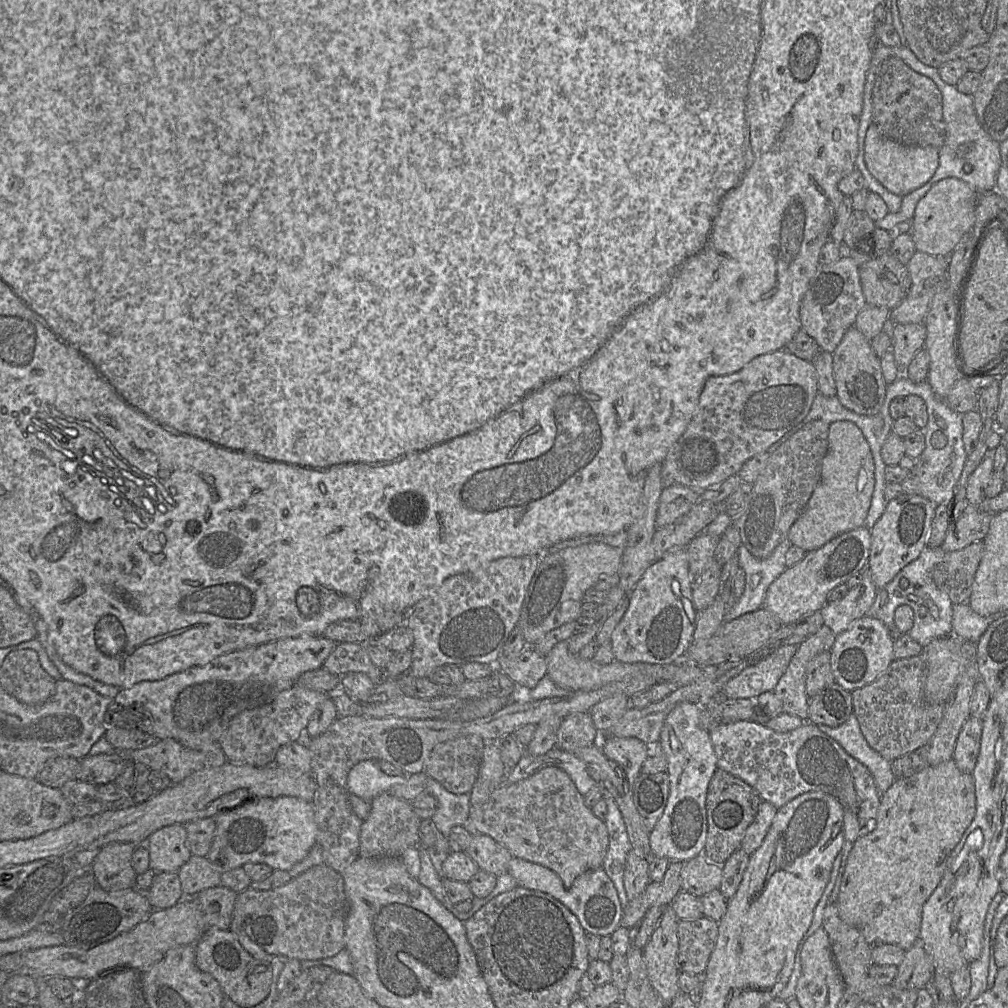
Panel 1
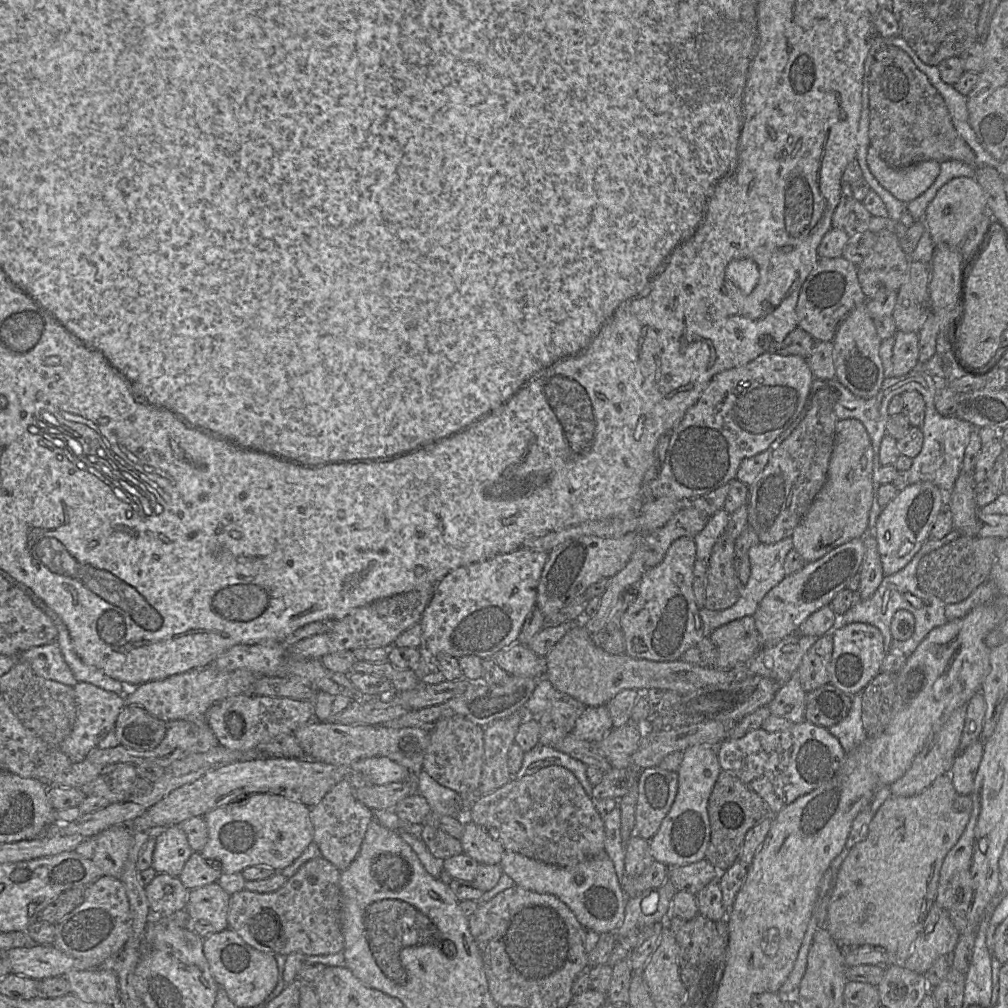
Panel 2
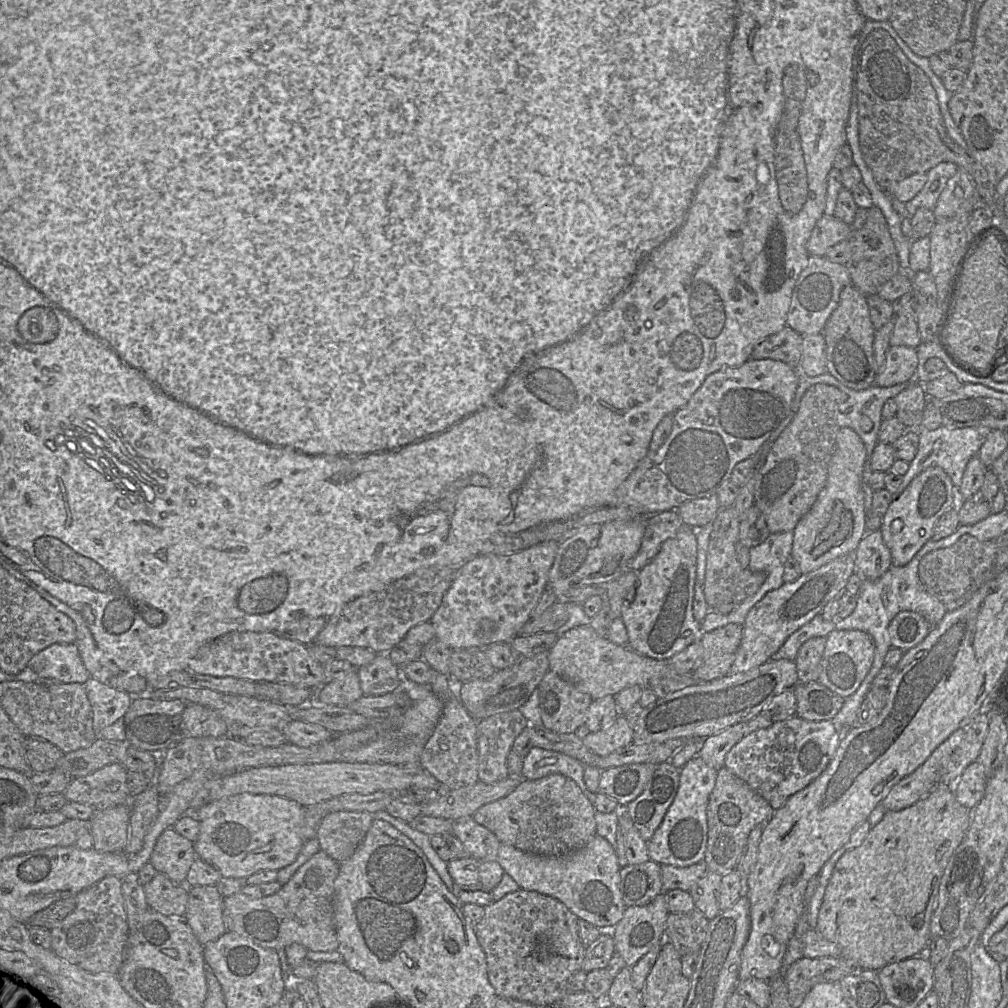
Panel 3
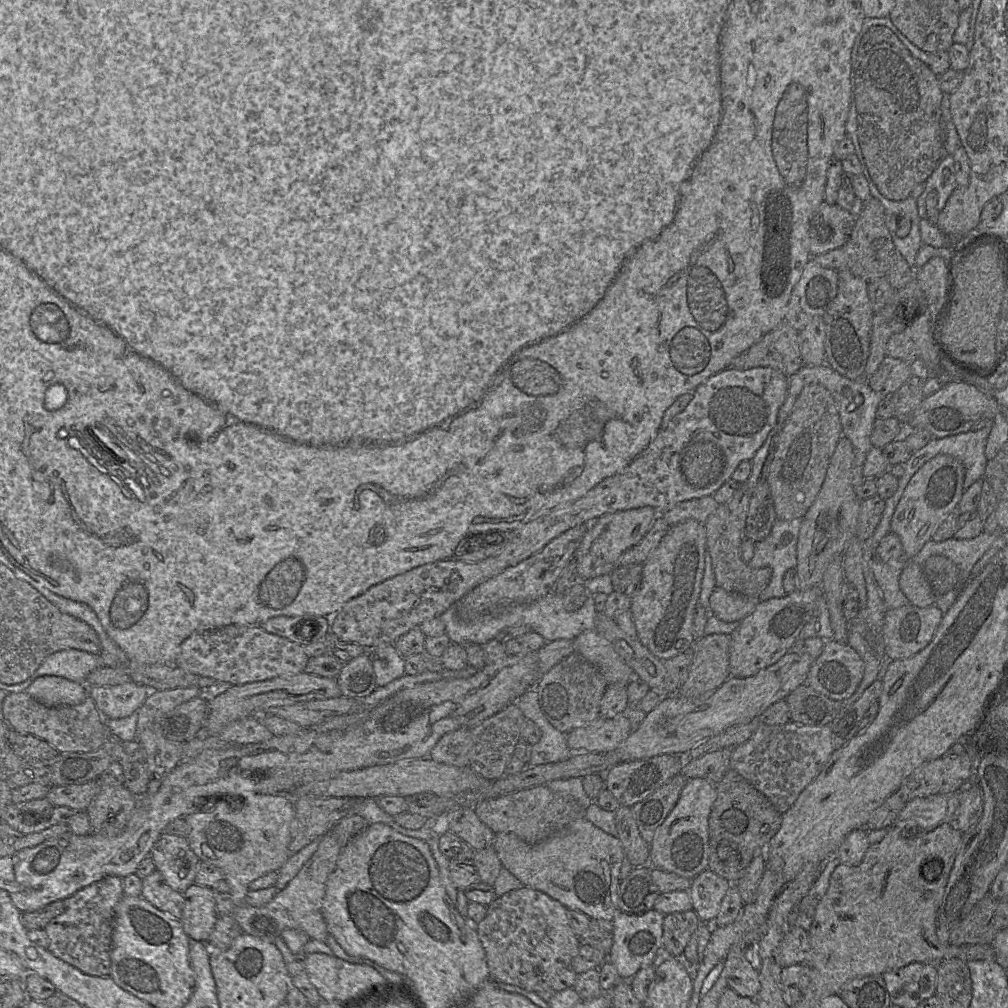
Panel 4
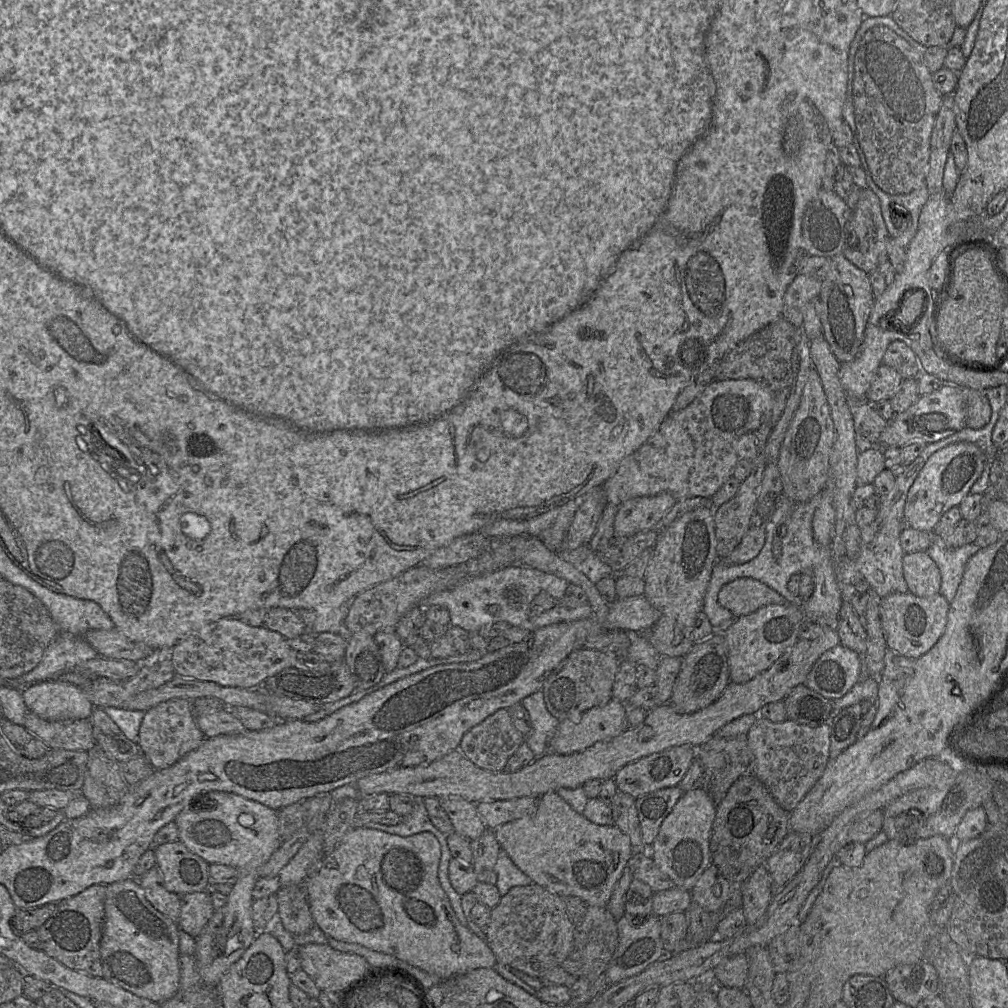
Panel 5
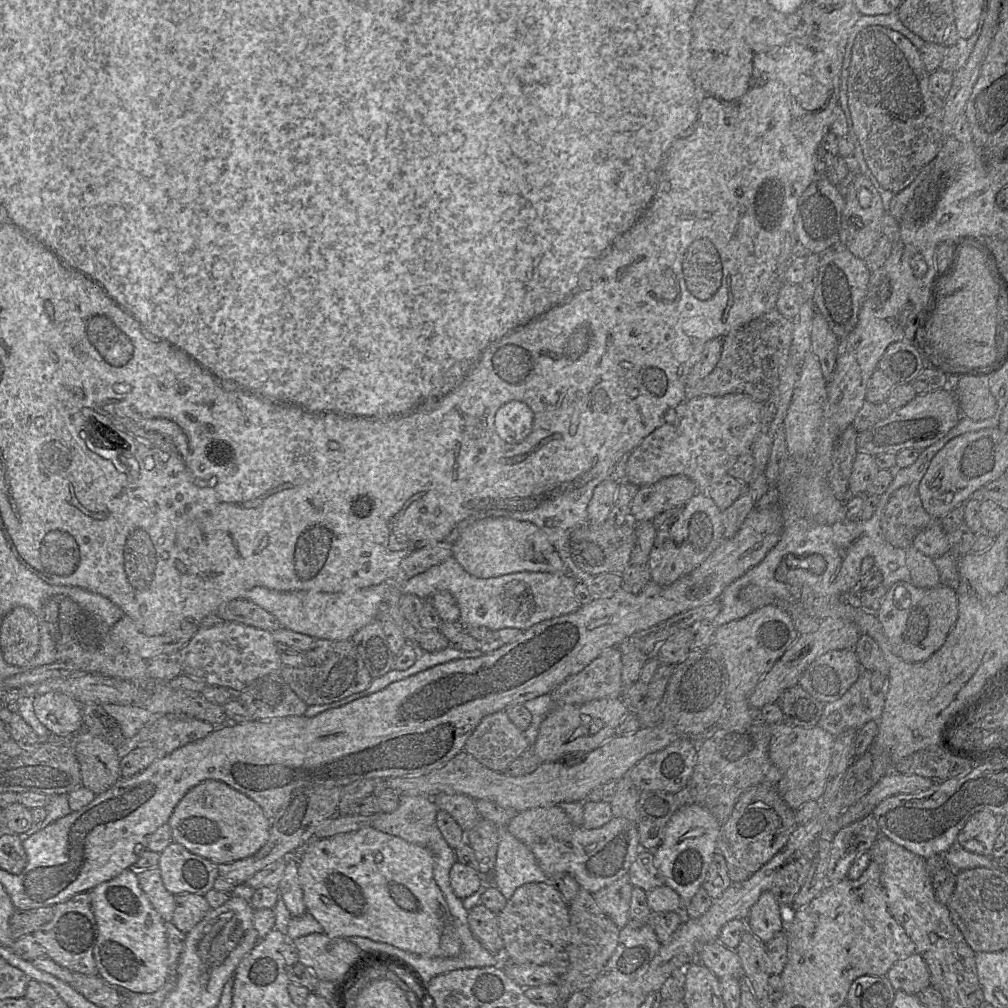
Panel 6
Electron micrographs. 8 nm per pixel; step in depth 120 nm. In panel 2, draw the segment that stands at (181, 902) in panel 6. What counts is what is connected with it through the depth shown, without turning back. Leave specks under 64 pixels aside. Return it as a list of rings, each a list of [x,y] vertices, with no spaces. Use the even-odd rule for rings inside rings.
[[[218,883],[190,890],[185,908],[188,927],[203,939],[228,929],[230,897]]]

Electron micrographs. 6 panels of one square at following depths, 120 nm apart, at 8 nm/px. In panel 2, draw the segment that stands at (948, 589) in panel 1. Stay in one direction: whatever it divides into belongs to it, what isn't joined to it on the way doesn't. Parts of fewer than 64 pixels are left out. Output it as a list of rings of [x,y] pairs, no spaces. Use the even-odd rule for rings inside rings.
[[[966,537],[948,543],[923,557],[917,567],[919,588],[937,598],[946,605],[959,603],[982,583],[990,579],[992,565],[996,558],[996,548],[1001,539],[994,537]]]

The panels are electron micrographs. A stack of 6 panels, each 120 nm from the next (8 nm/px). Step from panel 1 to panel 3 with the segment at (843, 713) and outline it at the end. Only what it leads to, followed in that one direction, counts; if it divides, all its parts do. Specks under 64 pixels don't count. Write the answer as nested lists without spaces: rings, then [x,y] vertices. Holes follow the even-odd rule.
[[[817,681],[798,683],[793,692],[796,698],[796,716],[808,721],[832,720],[845,701]]]

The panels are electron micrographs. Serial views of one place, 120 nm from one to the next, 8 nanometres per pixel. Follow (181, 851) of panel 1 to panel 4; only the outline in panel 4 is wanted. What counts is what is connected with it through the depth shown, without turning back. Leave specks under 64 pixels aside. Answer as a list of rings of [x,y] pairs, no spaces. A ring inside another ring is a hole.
[[[162,833],[152,848],[151,857],[156,870],[161,873],[166,883],[175,891],[183,893],[194,884],[201,861],[190,848],[186,837]]]

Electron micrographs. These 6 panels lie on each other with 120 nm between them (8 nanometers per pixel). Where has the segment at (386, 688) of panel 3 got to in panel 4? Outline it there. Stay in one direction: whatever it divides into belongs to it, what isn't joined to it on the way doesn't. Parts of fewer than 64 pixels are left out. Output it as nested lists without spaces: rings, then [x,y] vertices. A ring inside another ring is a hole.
[[[393,644],[366,648],[372,662],[377,687],[383,687],[405,675],[405,658]]]

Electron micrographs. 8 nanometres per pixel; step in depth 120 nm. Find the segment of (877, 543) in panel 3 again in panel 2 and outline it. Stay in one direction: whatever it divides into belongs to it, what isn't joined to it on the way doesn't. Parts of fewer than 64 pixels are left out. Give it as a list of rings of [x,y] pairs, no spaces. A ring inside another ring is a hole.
[[[866,534],[863,543],[865,553],[859,569],[861,580],[857,592],[853,593],[856,594],[856,599],[866,600],[875,593],[884,575],[876,538],[873,534]]]

